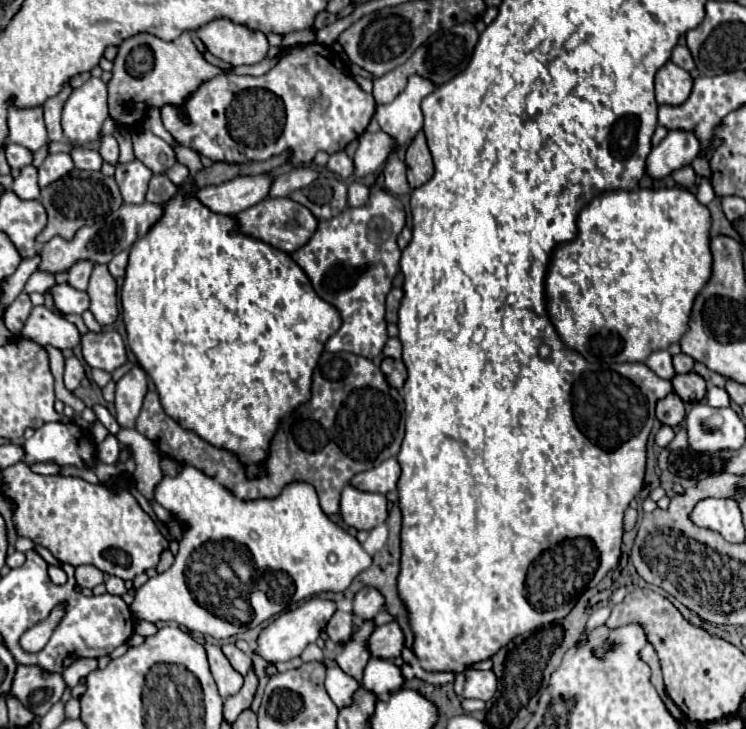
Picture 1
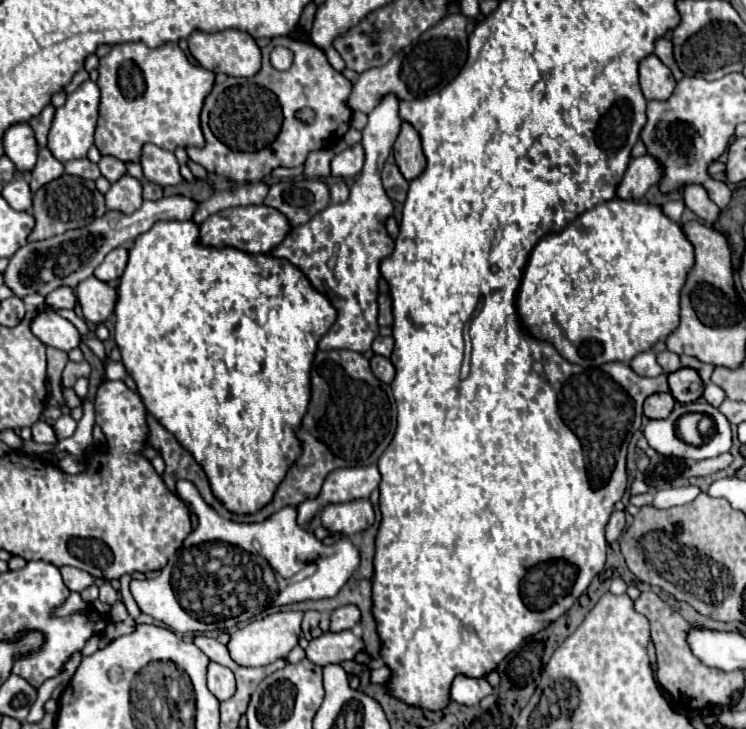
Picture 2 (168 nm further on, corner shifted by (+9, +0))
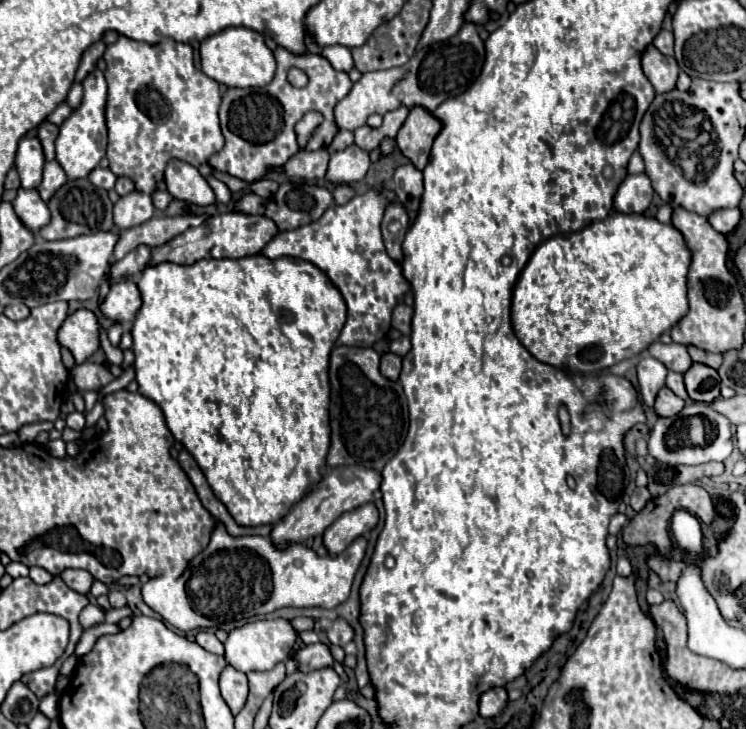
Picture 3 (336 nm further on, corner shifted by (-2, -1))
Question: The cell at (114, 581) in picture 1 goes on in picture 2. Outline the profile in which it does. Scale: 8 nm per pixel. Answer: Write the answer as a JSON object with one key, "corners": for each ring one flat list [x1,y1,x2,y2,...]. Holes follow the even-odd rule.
{"corners":[[104,581,104,583,100,585,100,601,112,605,116,599,118,599,118,591,116,591,108,581]]}

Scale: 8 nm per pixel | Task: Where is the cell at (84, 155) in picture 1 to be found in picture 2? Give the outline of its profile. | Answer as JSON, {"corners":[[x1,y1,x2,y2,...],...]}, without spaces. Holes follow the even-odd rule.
{"corners":[[72,159,72,161,66,161,66,163,64,163,64,169,66,169,70,175,78,175,78,177,92,179,92,181,100,177,98,165,92,163,90,159]]}

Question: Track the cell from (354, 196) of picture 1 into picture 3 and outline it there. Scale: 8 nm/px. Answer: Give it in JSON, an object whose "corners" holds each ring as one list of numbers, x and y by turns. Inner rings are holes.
{"corners":[[347,184,335,186,335,190,333,190,333,202,335,204,347,204,351,198,353,198,353,190]]}

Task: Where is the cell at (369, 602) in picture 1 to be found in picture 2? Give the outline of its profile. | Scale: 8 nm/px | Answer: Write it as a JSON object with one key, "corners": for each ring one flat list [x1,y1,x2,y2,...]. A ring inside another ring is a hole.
{"corners":[[342,605,340,609,336,609,336,611,332,613,330,631,352,629,358,621,360,621,360,609,356,609,356,605]]}

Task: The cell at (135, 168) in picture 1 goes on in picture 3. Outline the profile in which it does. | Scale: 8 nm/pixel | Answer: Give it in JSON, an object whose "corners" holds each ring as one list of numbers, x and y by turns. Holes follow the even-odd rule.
{"corners":[[131,192,127,196,121,196,113,208,115,228,123,232,123,230,129,230,133,226,139,226,139,224,147,222,153,216,153,212,155,212,155,208,151,204,149,194]]}

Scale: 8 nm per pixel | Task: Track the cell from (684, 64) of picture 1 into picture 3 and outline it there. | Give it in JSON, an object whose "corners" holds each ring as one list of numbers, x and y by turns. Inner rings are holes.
{"corners":[[661,30,661,32,655,36,653,46,655,46,661,54,671,56,671,54,673,54,673,34,671,34,669,30]]}

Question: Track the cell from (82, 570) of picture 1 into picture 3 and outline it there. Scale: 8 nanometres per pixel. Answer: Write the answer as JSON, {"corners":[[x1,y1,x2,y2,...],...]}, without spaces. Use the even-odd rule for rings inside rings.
{"corners":[[63,570,61,578,71,590,75,590,79,594,87,594,93,584,93,576,87,570]]}

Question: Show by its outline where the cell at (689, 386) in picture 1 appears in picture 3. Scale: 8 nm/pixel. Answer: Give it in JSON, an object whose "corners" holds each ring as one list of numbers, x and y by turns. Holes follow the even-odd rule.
{"corners":[[693,364,685,372,685,386,693,400,697,402,713,402,719,396,721,378,717,370,705,366,705,364]]}

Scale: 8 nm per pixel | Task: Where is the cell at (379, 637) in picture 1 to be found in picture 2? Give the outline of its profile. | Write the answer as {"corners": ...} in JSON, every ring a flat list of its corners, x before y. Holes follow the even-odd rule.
{"corners":[[352,631,324,633,322,637,312,639,306,649,306,657,320,667,354,659,358,653,364,653,364,641]]}

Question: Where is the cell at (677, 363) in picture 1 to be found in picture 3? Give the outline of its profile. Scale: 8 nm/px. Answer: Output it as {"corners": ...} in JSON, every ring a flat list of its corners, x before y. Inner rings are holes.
{"corners":[[653,342,653,344,649,346,649,354,651,354,653,358,657,358,659,362,663,362,669,370,681,372,681,374,687,372,687,370,691,368,691,364,693,364,693,360,691,360,691,356,689,356,689,352,687,352,687,346,675,344,675,342,671,342,671,344]]}

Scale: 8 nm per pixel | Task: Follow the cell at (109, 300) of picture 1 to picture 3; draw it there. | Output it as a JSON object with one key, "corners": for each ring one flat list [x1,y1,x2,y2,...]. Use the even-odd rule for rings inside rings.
{"corners":[[123,280,111,284,101,312,113,322,133,322,141,304,143,302,139,298,139,288,135,286,135,280]]}

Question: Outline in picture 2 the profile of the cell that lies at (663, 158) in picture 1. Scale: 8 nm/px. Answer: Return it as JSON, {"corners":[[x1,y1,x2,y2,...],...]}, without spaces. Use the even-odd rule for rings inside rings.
{"corners":[[646,153,642,157,636,157,636,159,630,161,622,183,618,185,616,195,620,199,634,199,634,201,638,201,662,177,664,177,664,165,660,165,660,161,656,161,656,157]]}

